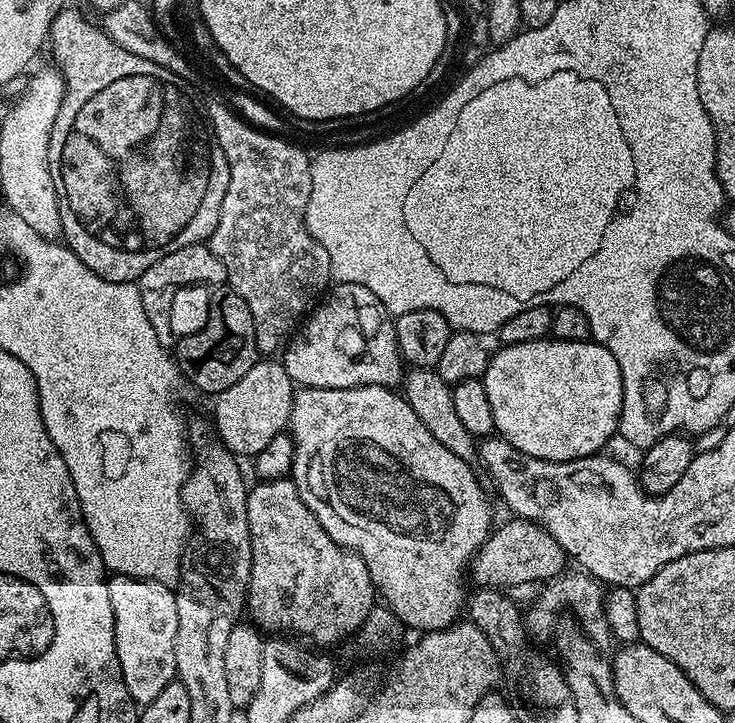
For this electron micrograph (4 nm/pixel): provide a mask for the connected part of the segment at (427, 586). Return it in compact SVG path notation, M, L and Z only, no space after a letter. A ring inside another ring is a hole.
M363 384L357 388L300 388L292 397L290 435L294 442L294 466L290 479L302 502L310 506L310 514L318 518L322 530L326 530L326 534L330 534L334 542L356 552L362 562L366 562L366 570L370 570L370 578L376 585L377 593L382 597L383 603L392 609L397 621L401 625L409 624L412 628L420 628L421 633L440 632L457 623L466 604L466 569L494 528L492 508L488 505L488 496L484 493L479 478L472 473L473 465L458 458L458 454L450 454L450 450L446 450L446 446L442 446L442 442L438 442L438 438L434 438L434 434L430 434L426 426L422 426L418 414L414 414L403 395L391 388L383 388L381 384Z

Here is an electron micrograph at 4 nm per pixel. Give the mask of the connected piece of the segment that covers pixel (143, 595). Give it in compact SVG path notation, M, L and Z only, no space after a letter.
M133 576L107 577L110 610L114 610L114 650L122 666L122 682L138 706L154 702L176 680L174 638L178 638L178 602L167 584Z

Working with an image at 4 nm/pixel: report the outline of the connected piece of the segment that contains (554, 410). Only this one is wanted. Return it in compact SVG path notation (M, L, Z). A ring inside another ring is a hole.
M545 338L534 342L506 344L497 347L497 349L497 352L495 349L491 353L488 368L482 379L486 386L486 394L490 397L490 410L494 414L494 426L501 440L510 442L510 446L514 446L527 456L542 458L550 462L566 462L567 460L577 460L578 458L597 455L605 447L608 439L618 432L620 411L622 410L622 394L624 393L622 390L622 374L618 370L618 358L614 358L614 354L610 354L610 350L606 350L606 346L596 343L591 338L582 342L562 342L561 340Z

